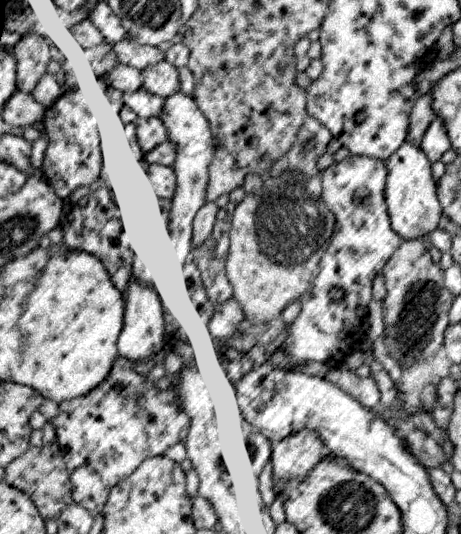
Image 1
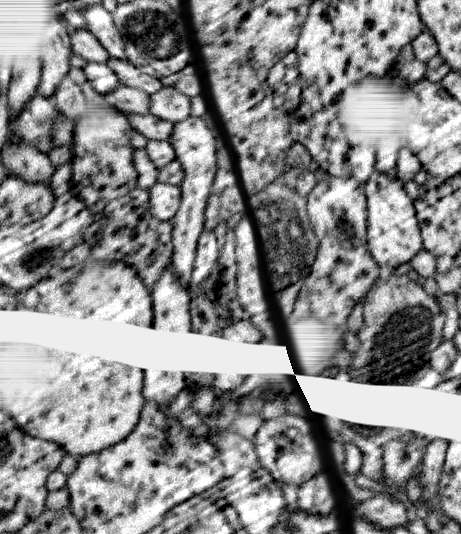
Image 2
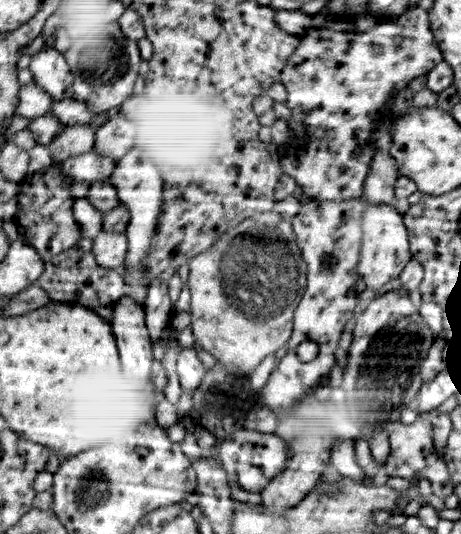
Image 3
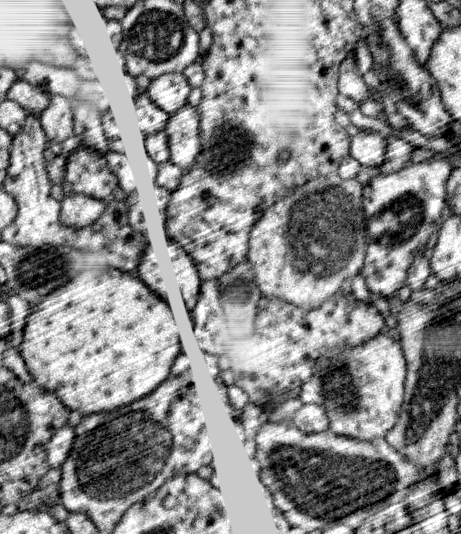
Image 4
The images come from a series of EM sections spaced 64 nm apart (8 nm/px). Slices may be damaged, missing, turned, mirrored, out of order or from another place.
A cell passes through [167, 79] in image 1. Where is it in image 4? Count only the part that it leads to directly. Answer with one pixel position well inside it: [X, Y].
[172, 92]

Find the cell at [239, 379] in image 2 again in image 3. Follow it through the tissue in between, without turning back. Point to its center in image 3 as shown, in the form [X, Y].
[190, 369]

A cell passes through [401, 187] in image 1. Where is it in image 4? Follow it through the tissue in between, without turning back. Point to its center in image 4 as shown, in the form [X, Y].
[456, 247]

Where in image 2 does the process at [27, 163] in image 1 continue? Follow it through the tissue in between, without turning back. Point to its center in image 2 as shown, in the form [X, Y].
[24, 161]

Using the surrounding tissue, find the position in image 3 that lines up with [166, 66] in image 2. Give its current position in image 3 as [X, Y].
[119, 89]

